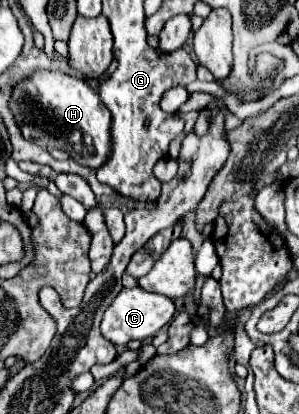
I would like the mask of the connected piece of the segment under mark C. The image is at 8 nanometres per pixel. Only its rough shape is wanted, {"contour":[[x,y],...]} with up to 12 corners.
{"contour":[[122,288],[104,312],[112,344],[156,336],[176,312],[168,296]]}

